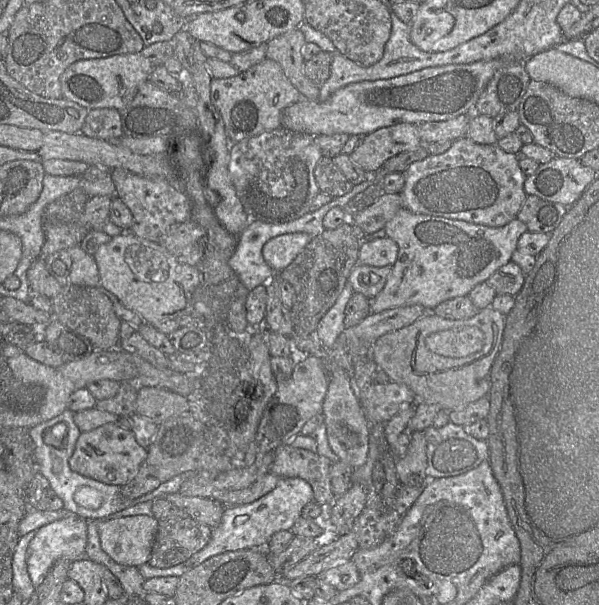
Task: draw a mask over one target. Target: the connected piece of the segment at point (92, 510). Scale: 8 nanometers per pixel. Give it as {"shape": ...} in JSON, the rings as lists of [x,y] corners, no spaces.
{"shape":[[[67,408],[59,415],[37,424],[27,431],[34,444],[33,455],[36,462],[36,470],[47,478],[53,491],[63,501],[63,508],[85,520],[103,519],[115,512],[138,503],[152,501],[155,498],[163,497],[168,493],[178,492],[182,483],[192,474],[195,474],[193,472],[181,473],[161,483],[156,489],[134,500],[126,500],[121,496],[121,487],[105,484],[83,476],[70,468],[69,459],[73,454],[76,442],[81,434],[81,431],[74,421],[73,411]]]}

